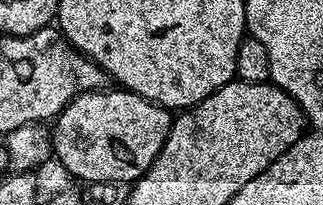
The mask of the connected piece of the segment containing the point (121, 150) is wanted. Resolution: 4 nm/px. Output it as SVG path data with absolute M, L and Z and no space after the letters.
M88 91L71 99L51 124L52 155L84 183L127 183L144 176L158 157L172 127L169 108L159 107L132 91Z

